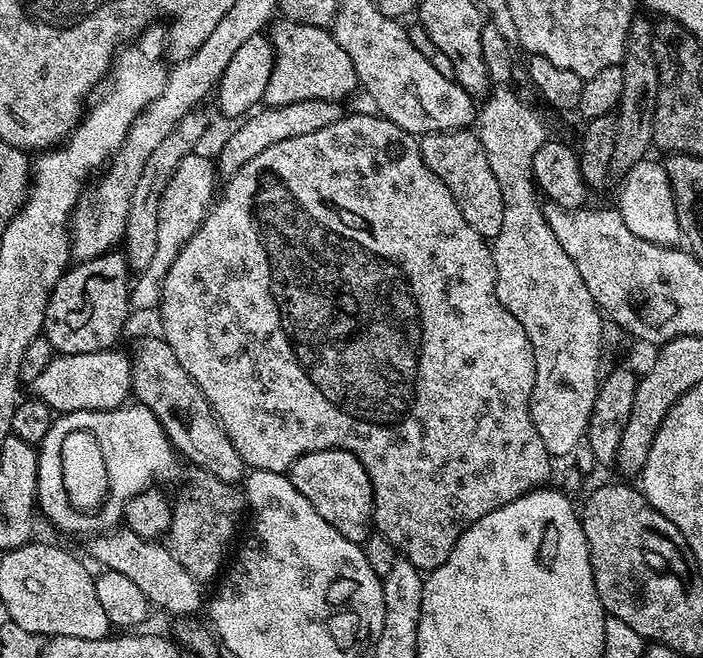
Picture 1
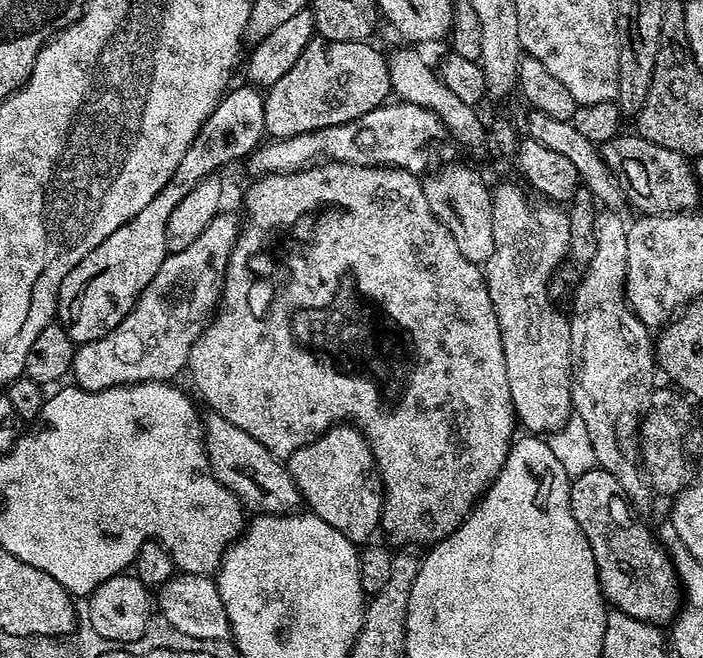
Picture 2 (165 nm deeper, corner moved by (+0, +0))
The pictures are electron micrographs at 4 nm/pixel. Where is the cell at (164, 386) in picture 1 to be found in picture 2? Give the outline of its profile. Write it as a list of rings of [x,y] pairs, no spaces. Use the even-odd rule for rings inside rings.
[[[209,411],[203,417],[202,427],[209,470],[217,482],[240,499],[249,513],[282,516],[301,507],[300,491],[288,473],[285,461],[270,454],[262,442],[250,438],[246,430],[238,430],[234,422],[226,422],[226,418],[214,411]]]

